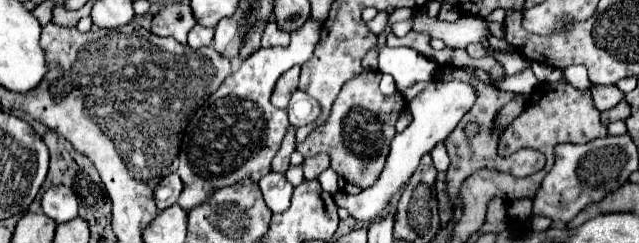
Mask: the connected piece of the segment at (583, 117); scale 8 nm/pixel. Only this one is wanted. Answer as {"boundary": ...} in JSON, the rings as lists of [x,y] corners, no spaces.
{"boundary":[[[568,81],[558,83],[538,83],[534,87],[528,107],[524,113],[506,128],[498,141],[498,154],[507,157],[520,149],[536,149],[546,155],[548,171],[554,163],[554,145],[558,143],[588,143],[598,137],[606,137],[606,127],[600,123],[600,111],[596,111],[590,91],[574,89]]]}

